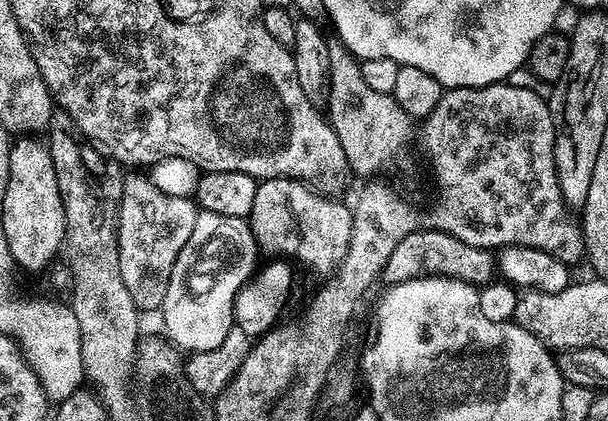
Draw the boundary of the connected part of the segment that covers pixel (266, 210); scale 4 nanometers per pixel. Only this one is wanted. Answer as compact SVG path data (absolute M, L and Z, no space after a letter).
M267 178L258 185L247 221L258 247L302 262L309 270L329 276L347 256L352 236L353 211L336 197L318 194L296 178Z

